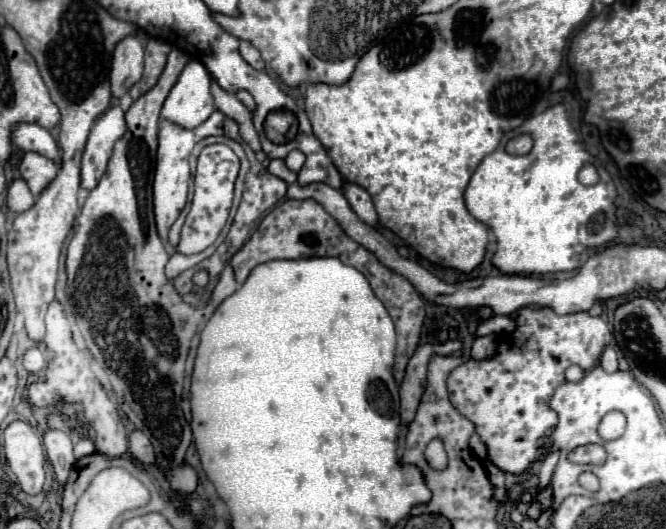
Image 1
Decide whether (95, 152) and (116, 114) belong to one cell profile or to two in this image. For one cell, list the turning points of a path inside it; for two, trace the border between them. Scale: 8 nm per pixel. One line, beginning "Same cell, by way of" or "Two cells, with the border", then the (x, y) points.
Same cell, by way of (92, 147)

